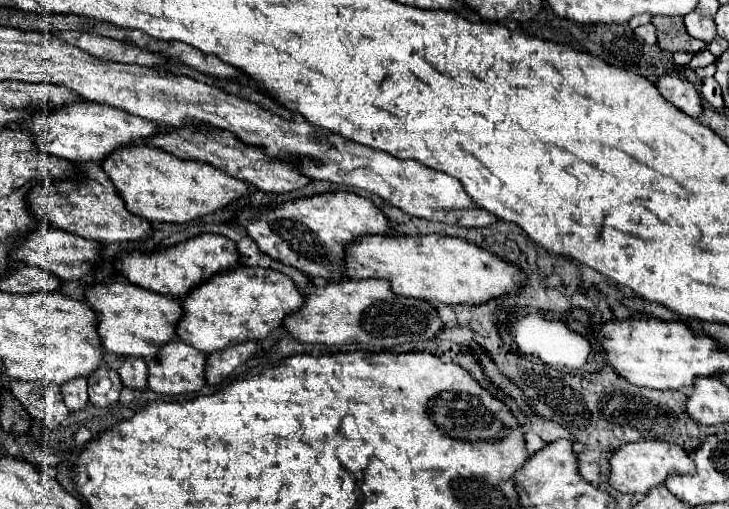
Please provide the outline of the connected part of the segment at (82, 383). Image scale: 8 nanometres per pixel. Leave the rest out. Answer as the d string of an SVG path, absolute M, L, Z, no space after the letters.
M71 379L65 383L65 387L61 387L65 405L75 411L75 409L83 409L87 403L87 379Z

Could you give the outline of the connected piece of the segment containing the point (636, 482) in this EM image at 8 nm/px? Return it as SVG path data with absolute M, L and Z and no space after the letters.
M633 441L611 451L609 457L609 485L621 493L647 493L651 487L661 485L671 473L693 473L693 463L687 451L667 441Z

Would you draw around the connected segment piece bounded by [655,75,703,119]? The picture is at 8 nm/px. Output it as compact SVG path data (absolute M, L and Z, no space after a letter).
M661 75L655 83L659 93L675 105L679 111L685 111L689 117L697 119L703 115L703 105L701 105L701 95L697 93L695 85L677 77L677 75Z

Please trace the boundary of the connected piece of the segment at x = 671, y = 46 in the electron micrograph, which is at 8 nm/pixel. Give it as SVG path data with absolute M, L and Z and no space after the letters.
M653 17L651 21L657 27L657 37L659 37L659 47L665 51L687 51L687 53L697 53L705 49L707 45L693 39L683 23L683 17Z

